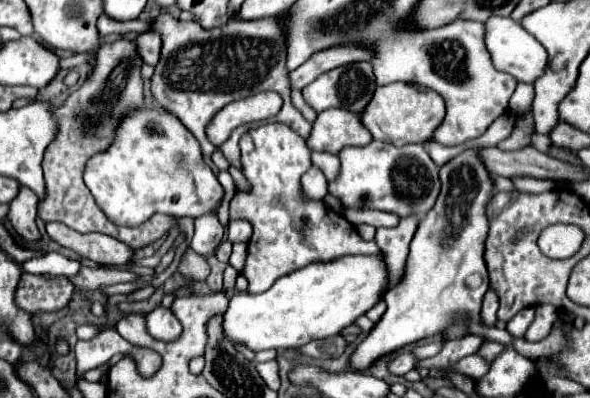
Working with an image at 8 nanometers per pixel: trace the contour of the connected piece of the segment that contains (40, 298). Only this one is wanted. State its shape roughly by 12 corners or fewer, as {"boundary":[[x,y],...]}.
{"boundary":[[23,272],[17,304],[31,314],[67,306],[75,286]]}

